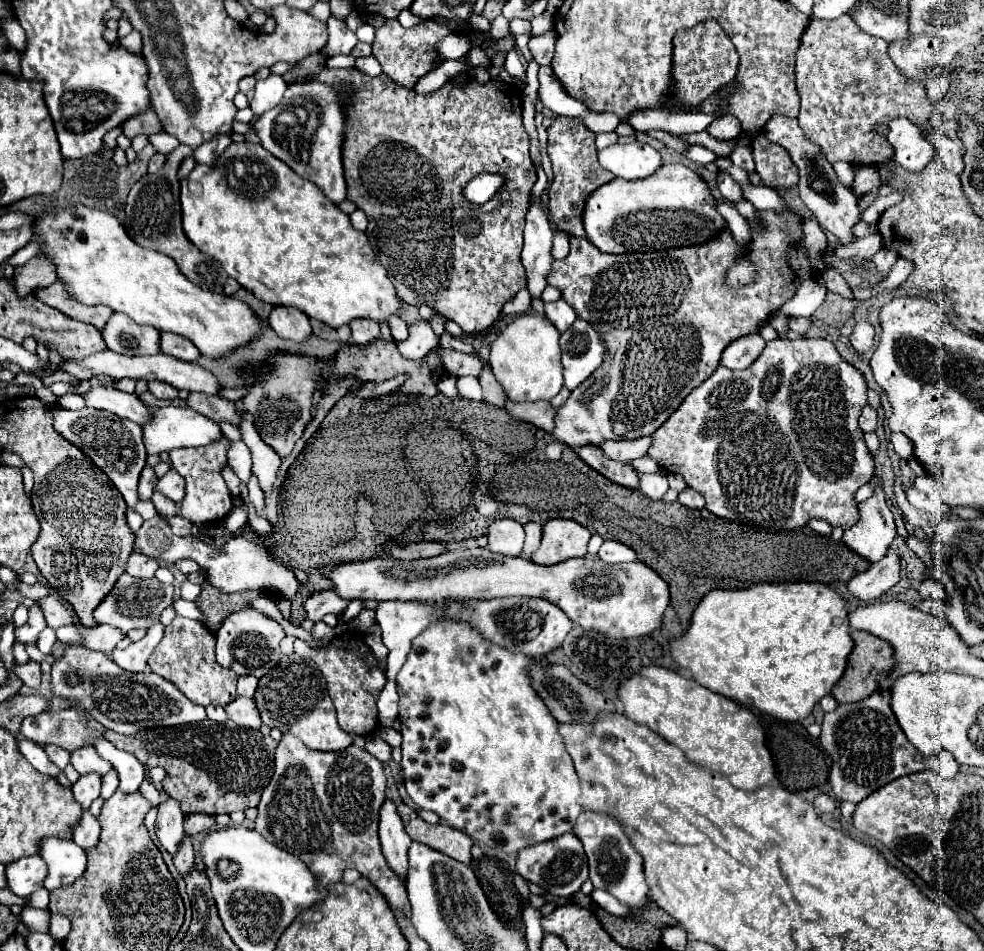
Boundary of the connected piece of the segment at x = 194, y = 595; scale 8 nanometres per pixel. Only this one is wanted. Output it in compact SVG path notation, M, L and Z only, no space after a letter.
M186 580L181 585L180 594L183 599L194 601L197 600L201 594L201 587L199 585L191 583L189 580Z

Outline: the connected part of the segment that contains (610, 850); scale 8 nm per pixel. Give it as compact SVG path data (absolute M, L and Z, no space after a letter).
M583 811L575 821L573 833L583 843L583 849L585 849L587 861L589 861L589 877L593 881L593 887L609 891L611 895L615 895L621 903L625 903L629 907L645 905L649 887L647 887L647 881L643 875L641 855L633 849L625 829L621 829L621 825L617 825L617 819L609 817L607 813Z

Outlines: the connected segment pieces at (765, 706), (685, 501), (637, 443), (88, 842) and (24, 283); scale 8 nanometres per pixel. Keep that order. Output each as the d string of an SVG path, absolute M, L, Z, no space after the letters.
M799 581L799 583L761 583L761 585L755 585L755 587L749 587L749 589L739 589L739 591L717 589L717 591L711 591L709 597L703 597L703 601L697 605L697 609L693 613L693 619L691 619L689 631L681 639L671 641L671 655L681 667L685 667L685 669L689 669L693 673L693 679L697 683L701 683L703 687L707 687L707 689L711 689L715 693L725 695L729 699L735 699L745 707L759 709L761 713L767 713L767 715L783 719L783 721L791 721L791 723L793 721L803 721L805 717L811 715L815 703L821 697L831 693L833 685L837 685L837 681L841 679L841 673L845 673L849 651L853 651L853 637L851 637L851 627L849 627L849 611L851 611L849 601L843 595L839 595L837 591L833 591L825 583L809 583L809 581Z
M687 487L687 489L683 489L679 493L679 503L685 505L685 507L689 507L689 509L703 509L705 499L697 491L693 491L691 487Z
M645 435L645 437L633 439L633 441L605 441L601 449L611 459L621 461L621 463L629 463L629 461L633 461L637 457L643 457L649 451L651 443L653 443L653 437Z
M83 811L81 821L73 827L73 841L83 849L91 849L97 845L99 831L101 827L97 825L97 819L89 811Z
M37 255L33 259L29 259L25 265L15 267L15 285L17 291L21 291L21 295L29 293L33 287L37 285L51 285L53 281L57 281L57 271L55 271L55 263L51 257L47 255Z

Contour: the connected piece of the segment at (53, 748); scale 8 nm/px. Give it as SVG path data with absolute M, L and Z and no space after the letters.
M47 745L47 747L45 747L45 753L49 755L49 759L51 759L61 771L63 771L65 765L69 763L69 751L65 751L65 749L57 747L57 745Z

